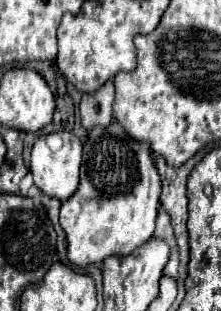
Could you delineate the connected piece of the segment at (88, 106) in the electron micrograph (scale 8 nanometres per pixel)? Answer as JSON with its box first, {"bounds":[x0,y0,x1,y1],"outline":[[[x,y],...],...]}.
{"bounds":[79,80,113,130],"outline":[[[109,80],[105,86],[101,86],[97,92],[91,94],[83,94],[81,104],[79,104],[79,112],[81,112],[81,124],[83,128],[91,130],[93,126],[107,126],[113,118],[111,114],[111,104],[113,104],[113,82]]]}

